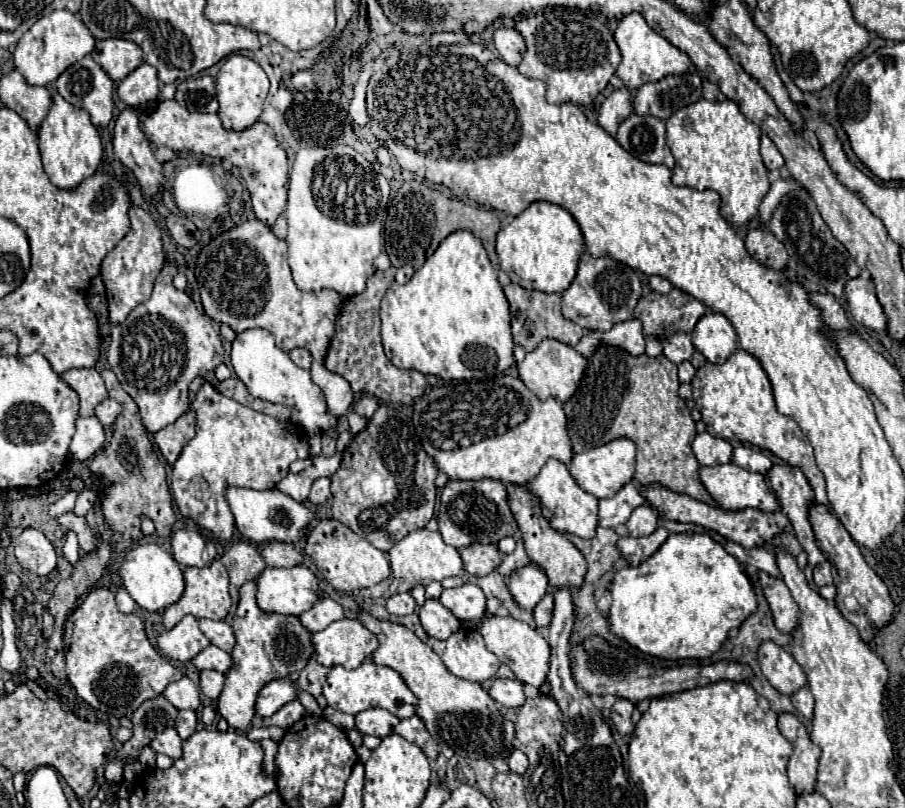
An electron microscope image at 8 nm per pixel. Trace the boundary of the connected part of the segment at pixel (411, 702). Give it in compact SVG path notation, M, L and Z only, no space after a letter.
M365 659L353 671L349 671L341 665L331 667L331 671L327 675L327 681L323 685L323 695L325 695L329 707L333 707L337 711L343 711L343 713L351 713L351 715L357 715L359 711L365 711L365 709L371 709L371 707L381 707L381 709L387 709L389 713L393 713L399 719L409 719L417 711L417 697L407 687L403 677L389 667L373 663L371 659Z

